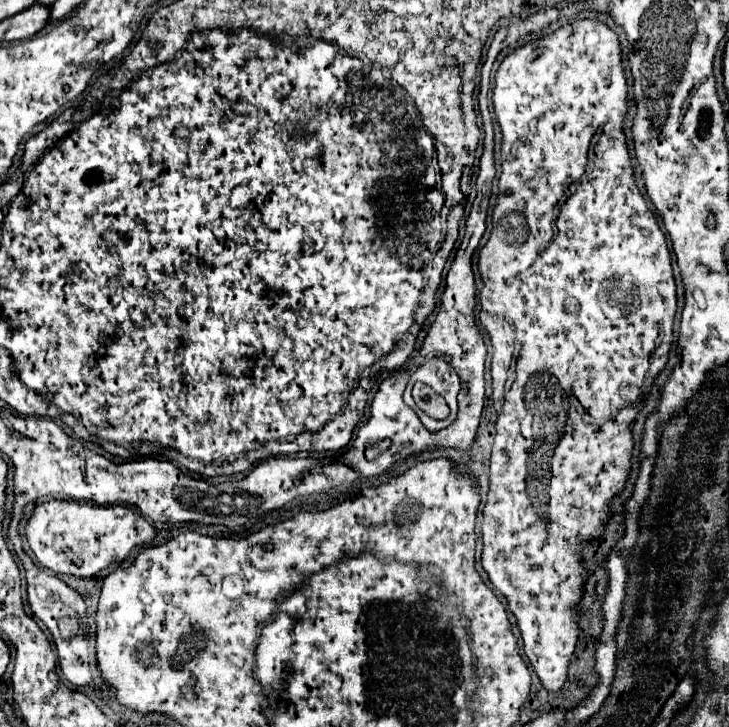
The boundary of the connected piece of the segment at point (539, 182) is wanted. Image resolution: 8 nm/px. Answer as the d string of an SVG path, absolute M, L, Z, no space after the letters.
M578 18L556 32L526 44L506 56L496 72L496 86L492 94L494 112L502 130L502 172L498 178L498 200L492 214L492 232L488 242L482 246L478 254L478 272L484 284L480 292L480 322L486 328L492 344L492 402L498 412L496 420L496 438L492 446L490 458L490 488L488 500L482 510L482 568L486 570L490 582L496 590L500 590L506 600L510 612L516 616L524 652L538 674L540 682L546 690L560 690L566 680L566 668L572 658L578 626L576 626L576 604L582 596L584 584L584 568L580 566L578 550L580 546L602 534L602 526L608 520L608 502L616 492L624 488L630 470L632 458L632 434L630 422L634 420L638 408L620 396L622 384L628 386L652 388L654 376L664 368L668 360L668 350L672 342L672 322L676 314L676 284L670 266L670 252L666 246L666 238L654 220L654 212L646 206L642 194L636 188L630 156L624 144L622 134L622 118L626 114L626 76L620 64L620 46L616 34L596 20Z

